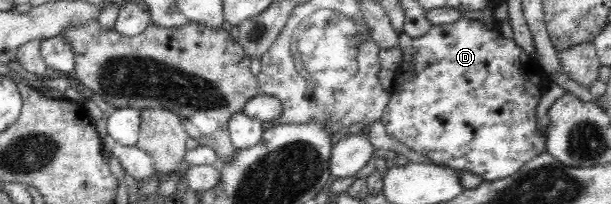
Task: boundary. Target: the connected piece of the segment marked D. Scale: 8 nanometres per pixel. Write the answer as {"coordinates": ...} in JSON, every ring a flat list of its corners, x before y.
{"coordinates":[[464,18,452,24,433,26,426,34,420,35,418,38,412,38,405,32,399,35,401,66,394,72,393,86,390,89,391,95,381,120,386,132,410,150,428,157,435,164,442,164,444,167,450,167,456,171,467,171,481,176,483,182,495,182,502,178,508,178,521,170,525,162,544,153,544,138,546,138,544,131,536,129,536,104,549,88,551,81,540,65,534,61,534,58,524,52,524,49,518,46,514,39,503,37,499,27,499,23,491,20,488,24,483,24,479,20]]}

